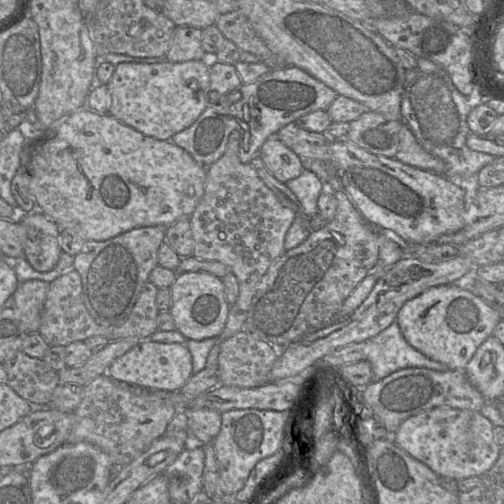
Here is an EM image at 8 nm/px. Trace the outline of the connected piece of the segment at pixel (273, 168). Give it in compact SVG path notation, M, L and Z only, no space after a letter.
M277 137L268 138L259 155L268 171L282 183L299 177L304 170L297 154Z

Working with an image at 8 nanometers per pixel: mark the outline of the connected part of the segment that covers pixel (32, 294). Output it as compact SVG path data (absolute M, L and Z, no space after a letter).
M27 280L19 283L12 295L15 302L14 310L21 322L21 329L26 334L38 332L48 288L49 283L42 280Z

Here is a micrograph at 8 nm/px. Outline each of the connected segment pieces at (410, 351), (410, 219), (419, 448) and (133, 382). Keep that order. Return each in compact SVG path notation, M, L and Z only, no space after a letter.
M396 320L378 335L364 342L364 356L371 365L373 381L410 367L437 371L449 369L445 364L426 357L412 347L403 337Z
M348 139L330 141L329 146L330 154L339 170L343 189L364 219L407 245L434 243L440 236L455 233L477 219L478 202L471 204L467 211L465 191L443 175L404 164L395 157L372 154Z
M437 407L404 420L391 435L393 442L410 456L427 465L438 477L455 480L480 477L492 468L499 456L494 425L480 412Z
M141 341L108 367L107 374L115 381L146 390L179 391L192 374L192 356L185 344Z

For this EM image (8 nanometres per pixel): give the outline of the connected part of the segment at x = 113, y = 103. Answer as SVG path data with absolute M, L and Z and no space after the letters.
M190 60L186 62L168 62L158 64L120 63L107 84L109 92L108 113L125 125L159 140L171 140L172 137L191 126L209 103L210 61Z

